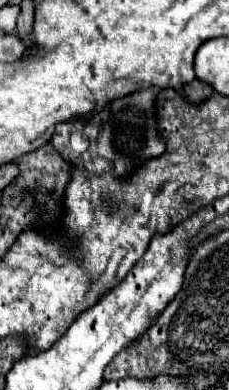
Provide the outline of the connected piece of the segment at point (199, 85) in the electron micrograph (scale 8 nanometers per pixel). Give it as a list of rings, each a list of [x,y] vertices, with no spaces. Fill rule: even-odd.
[[[195,78],[193,82],[189,82],[189,84],[183,88],[183,92],[185,92],[185,96],[187,96],[189,100],[199,102],[199,100],[207,100],[207,96],[213,94],[213,86],[209,86],[209,84],[205,84],[203,80]]]

